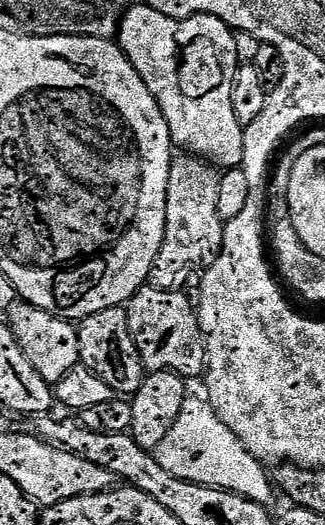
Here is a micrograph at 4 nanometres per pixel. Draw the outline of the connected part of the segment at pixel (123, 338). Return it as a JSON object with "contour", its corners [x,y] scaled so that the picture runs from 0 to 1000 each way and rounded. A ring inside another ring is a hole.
{"contour":[[[375,585],[329,587],[317,594],[292,594],[277,606],[246,608],[237,638],[246,695],[280,701],[280,709],[292,709],[305,724],[329,724],[329,731],[342,731],[363,752],[406,754],[434,737],[434,672],[397,630],[397,600]]]}

